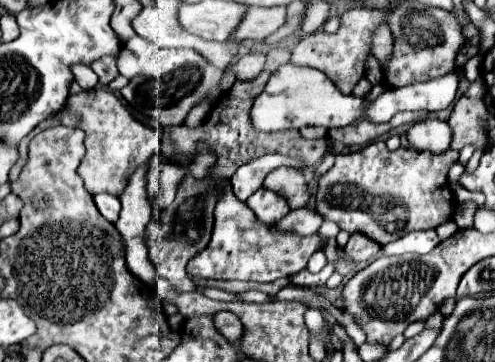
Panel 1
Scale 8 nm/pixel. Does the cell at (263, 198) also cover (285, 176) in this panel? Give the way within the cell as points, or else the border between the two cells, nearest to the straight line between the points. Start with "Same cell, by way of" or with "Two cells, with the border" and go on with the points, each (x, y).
Two cells, with the border (263, 186), (284, 197), (291, 210)

